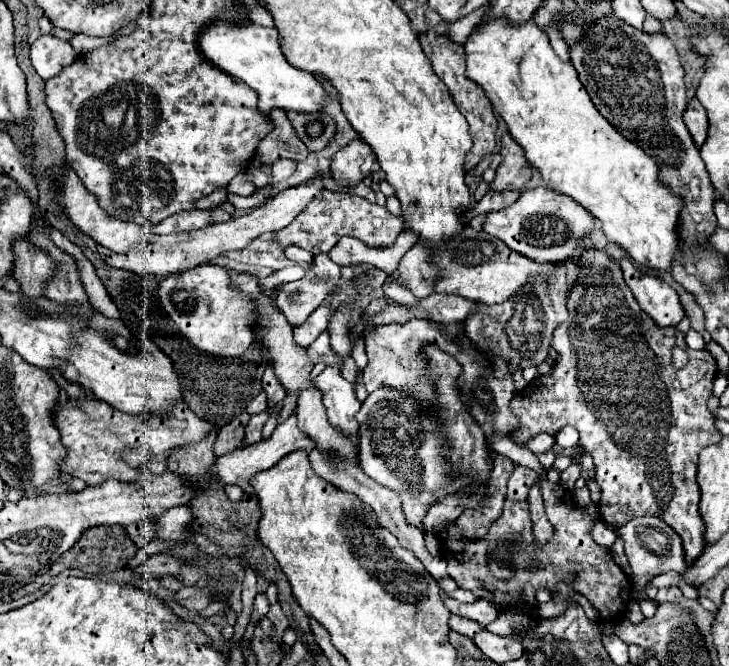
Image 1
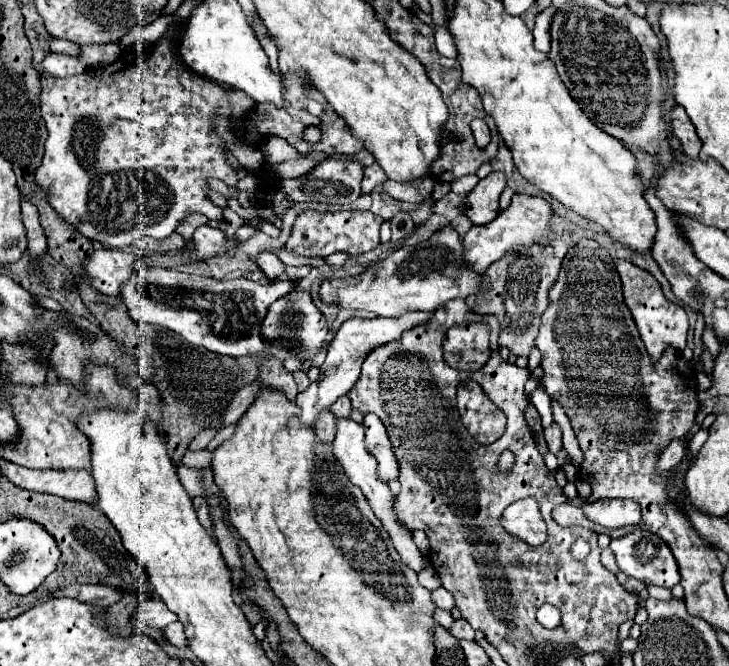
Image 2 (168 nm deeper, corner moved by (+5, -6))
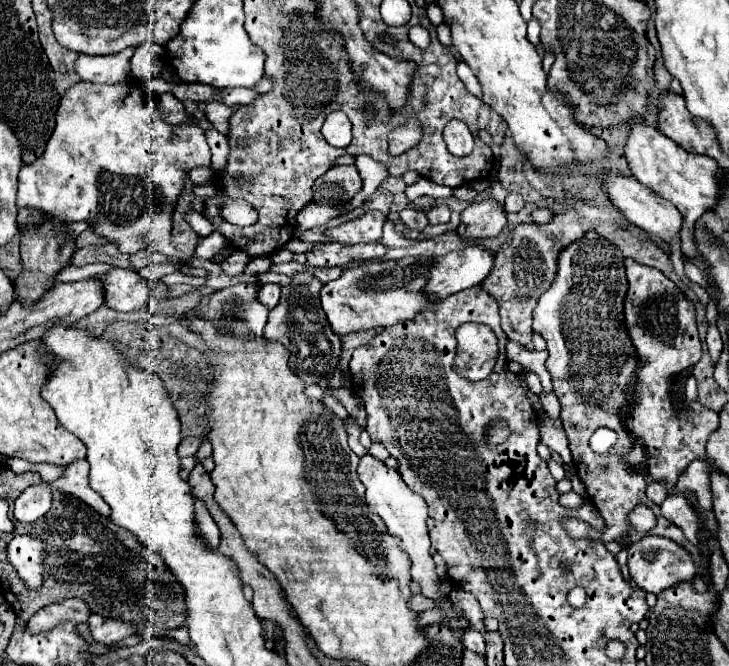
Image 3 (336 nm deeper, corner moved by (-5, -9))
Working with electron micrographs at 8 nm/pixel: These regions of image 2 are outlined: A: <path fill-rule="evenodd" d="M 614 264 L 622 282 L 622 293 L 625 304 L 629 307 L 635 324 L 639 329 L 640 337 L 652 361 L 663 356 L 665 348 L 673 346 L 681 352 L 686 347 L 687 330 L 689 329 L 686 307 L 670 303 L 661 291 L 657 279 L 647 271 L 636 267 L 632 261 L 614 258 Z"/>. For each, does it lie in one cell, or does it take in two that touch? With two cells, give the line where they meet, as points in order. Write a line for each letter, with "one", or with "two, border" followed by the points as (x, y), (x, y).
A: one

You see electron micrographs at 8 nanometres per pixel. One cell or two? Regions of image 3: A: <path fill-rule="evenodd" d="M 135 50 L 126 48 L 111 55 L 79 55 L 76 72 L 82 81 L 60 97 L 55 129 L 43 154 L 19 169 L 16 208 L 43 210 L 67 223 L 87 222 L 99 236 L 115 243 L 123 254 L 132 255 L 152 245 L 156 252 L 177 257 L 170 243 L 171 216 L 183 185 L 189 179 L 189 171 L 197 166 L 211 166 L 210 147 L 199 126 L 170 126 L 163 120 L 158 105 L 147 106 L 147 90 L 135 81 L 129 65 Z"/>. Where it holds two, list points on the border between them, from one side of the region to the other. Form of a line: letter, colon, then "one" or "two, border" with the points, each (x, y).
A: two, border (82, 81), (109, 84), (135, 81)

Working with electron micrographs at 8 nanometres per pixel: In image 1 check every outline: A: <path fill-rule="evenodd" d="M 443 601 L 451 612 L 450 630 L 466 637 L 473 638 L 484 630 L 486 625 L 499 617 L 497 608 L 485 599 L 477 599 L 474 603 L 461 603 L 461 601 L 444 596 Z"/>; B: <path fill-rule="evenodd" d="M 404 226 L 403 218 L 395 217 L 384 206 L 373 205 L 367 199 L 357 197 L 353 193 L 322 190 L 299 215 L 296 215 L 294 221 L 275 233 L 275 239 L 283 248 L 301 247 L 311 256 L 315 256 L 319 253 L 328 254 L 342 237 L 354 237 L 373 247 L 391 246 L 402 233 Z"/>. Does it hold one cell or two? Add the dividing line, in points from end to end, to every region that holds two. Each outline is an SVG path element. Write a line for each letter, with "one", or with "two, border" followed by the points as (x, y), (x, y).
A: two, border (451, 614), (460, 614), (475, 620), (484, 627)
B: one

